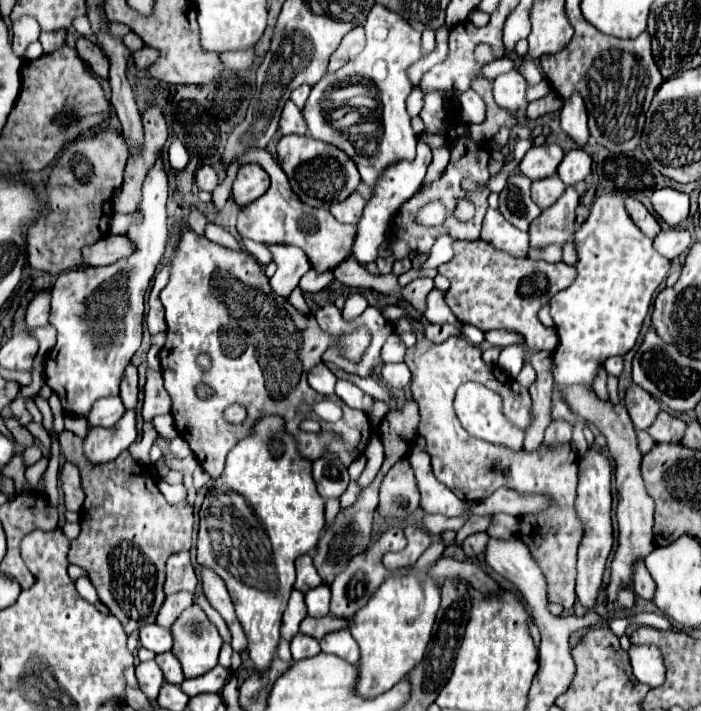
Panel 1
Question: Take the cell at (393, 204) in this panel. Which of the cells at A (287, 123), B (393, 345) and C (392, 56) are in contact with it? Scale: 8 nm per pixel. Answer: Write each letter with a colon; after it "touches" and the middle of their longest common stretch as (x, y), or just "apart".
A: apart
B: apart
C: touches (396, 162)

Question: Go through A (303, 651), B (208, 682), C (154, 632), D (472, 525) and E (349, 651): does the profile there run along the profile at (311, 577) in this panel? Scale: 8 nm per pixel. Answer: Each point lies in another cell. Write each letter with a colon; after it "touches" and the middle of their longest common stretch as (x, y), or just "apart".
A: apart
B: apart
C: apart
D: apart
E: apart

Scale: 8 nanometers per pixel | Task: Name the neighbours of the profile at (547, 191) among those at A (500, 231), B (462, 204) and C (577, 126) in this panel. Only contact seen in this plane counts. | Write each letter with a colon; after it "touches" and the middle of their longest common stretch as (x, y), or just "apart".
A: apart
B: apart
C: apart

